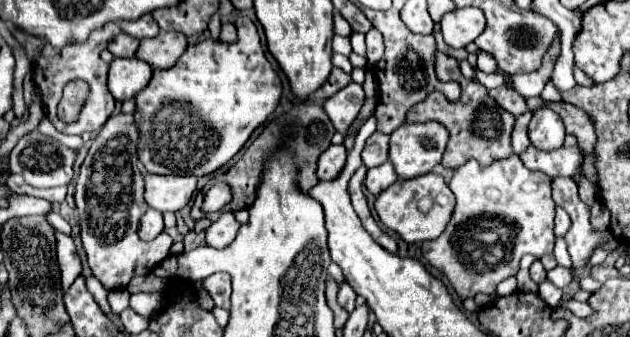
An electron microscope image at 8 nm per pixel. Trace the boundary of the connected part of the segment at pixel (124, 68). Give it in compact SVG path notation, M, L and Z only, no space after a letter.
M136 57L114 59L108 71L108 91L116 101L132 99L142 87L146 87L150 75L152 75L150 65Z

